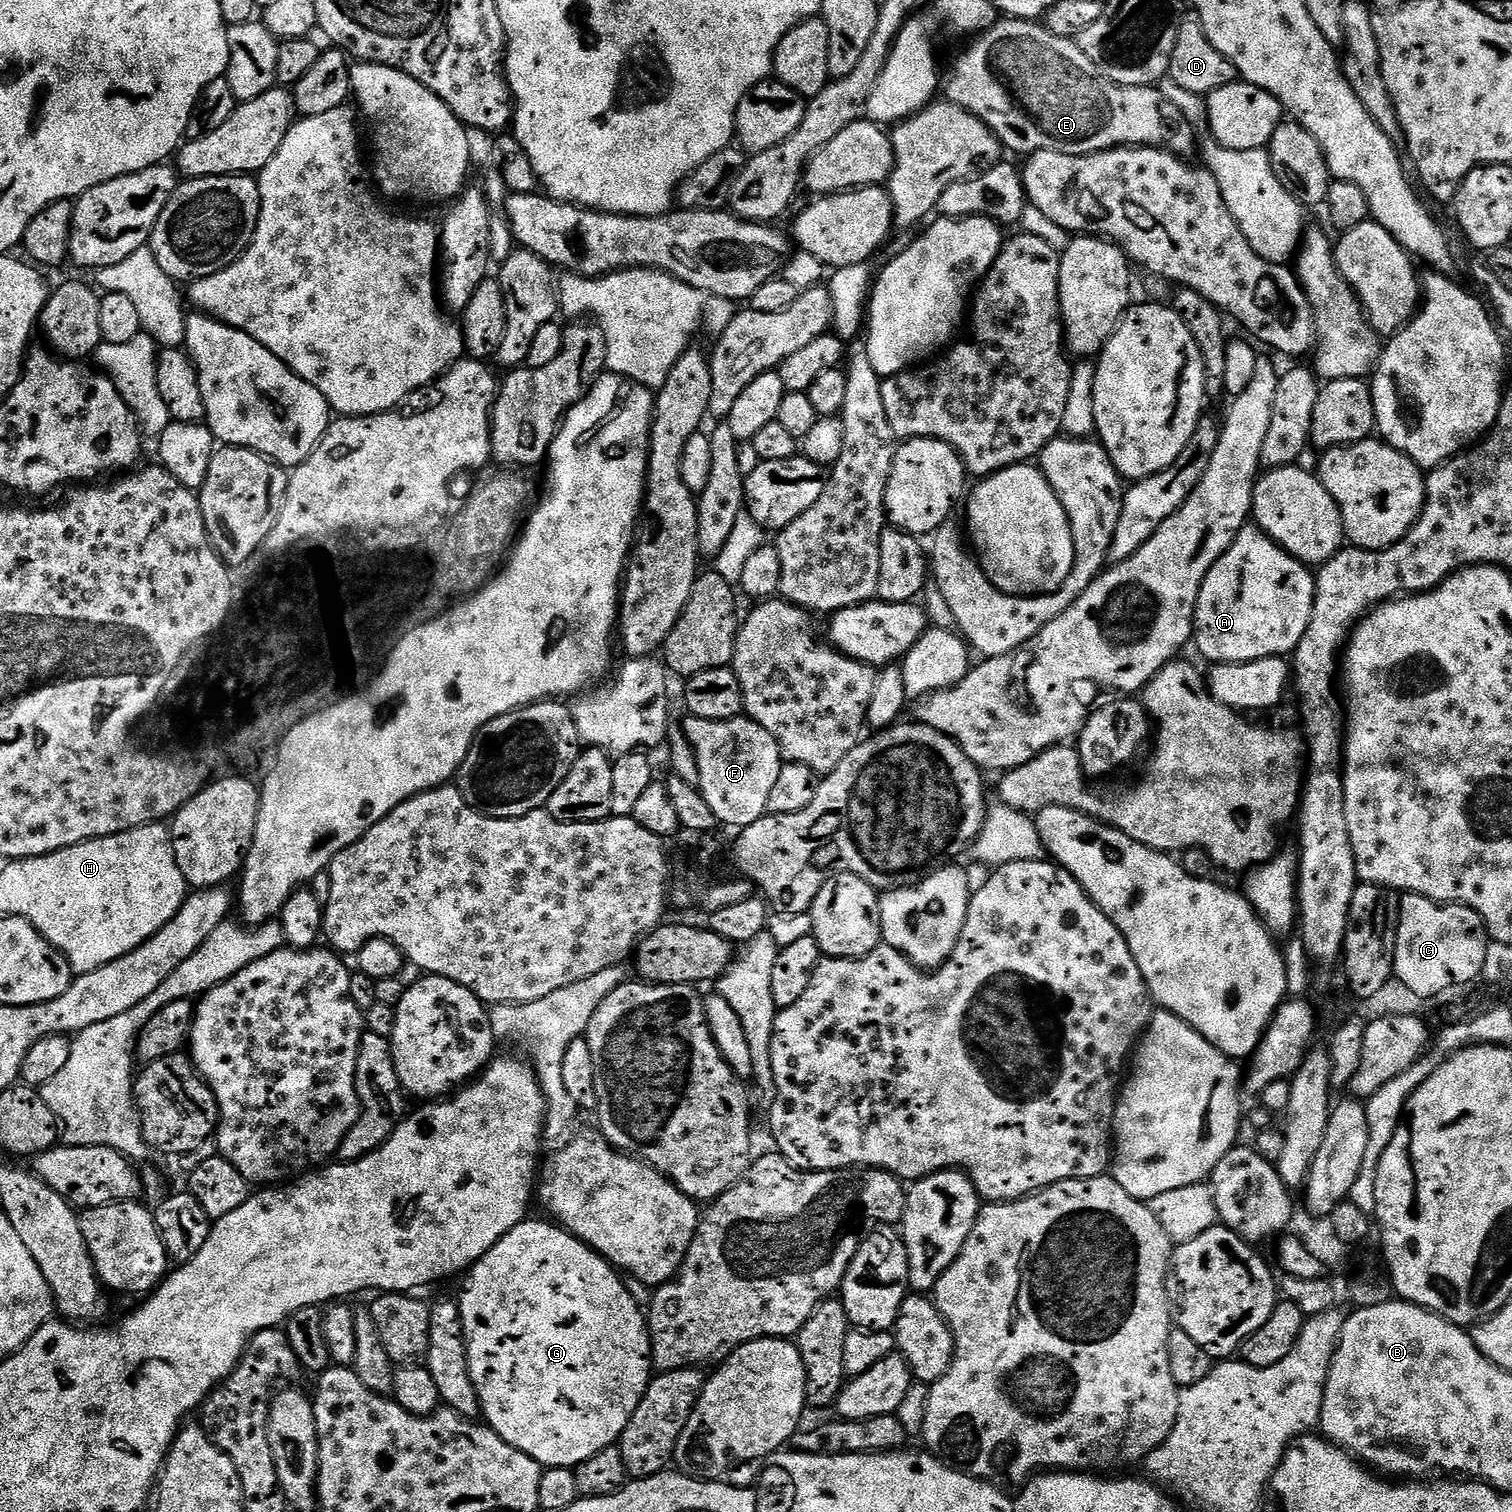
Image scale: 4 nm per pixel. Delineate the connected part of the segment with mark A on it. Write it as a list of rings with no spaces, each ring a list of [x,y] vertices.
[[[1245,526],[1234,538],[1222,558],[1206,574],[1196,603],[1196,627],[1194,648],[1212,664],[1226,662],[1254,662],[1271,656],[1287,657],[1295,653],[1306,626],[1310,626],[1310,614],[1314,610],[1316,577],[1313,569],[1292,555],[1255,526]]]

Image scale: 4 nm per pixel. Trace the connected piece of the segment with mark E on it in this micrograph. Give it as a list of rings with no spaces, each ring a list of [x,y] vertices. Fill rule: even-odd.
[[[1000,18],[988,25],[975,37],[976,44],[972,44],[956,61],[952,64],[952,69],[947,69],[942,80],[942,96],[949,104],[956,104],[959,108],[964,108],[970,114],[974,114],[983,124],[1000,139],[1001,145],[1012,152],[1024,152],[1031,154],[1041,152],[1041,150],[1054,150],[1058,154],[1074,154],[1075,156],[1093,156],[1096,152],[1105,152],[1107,148],[1126,148],[1129,146],[1143,146],[1145,148],[1162,148],[1169,152],[1176,153],[1181,158],[1195,157],[1198,152],[1198,140],[1194,135],[1194,129],[1190,122],[1184,120],[1182,110],[1174,106],[1160,93],[1159,87],[1143,84],[1142,86],[1122,86],[1108,80],[1097,72],[1094,62],[1082,54],[1079,43],[1075,39],[1067,36],[1054,34],[1049,28],[1045,28],[1043,23],[1031,20],[1018,20],[1015,18]]]

